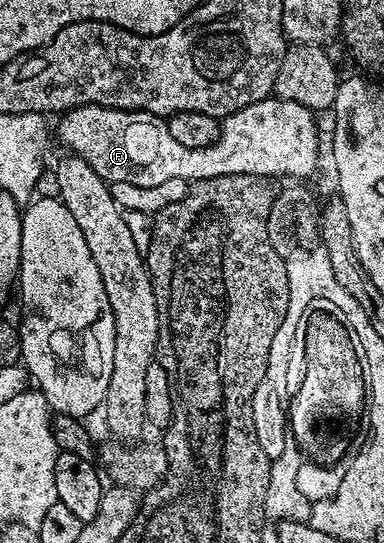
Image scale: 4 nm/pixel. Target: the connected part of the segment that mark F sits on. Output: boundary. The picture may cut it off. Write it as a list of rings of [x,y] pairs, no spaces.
[[[270,96],[249,107],[241,107],[235,113],[222,118],[219,138],[209,147],[194,149],[177,143],[169,135],[166,120],[153,113],[133,109],[110,109],[104,105],[82,105],[69,109],[58,118],[59,137],[63,145],[74,156],[85,159],[97,175],[108,183],[137,183],[137,187],[157,187],[168,179],[185,179],[188,183],[213,179],[221,175],[261,175],[272,179],[303,179],[319,165],[319,129],[315,126],[316,114],[301,103],[282,101],[280,97]]]

